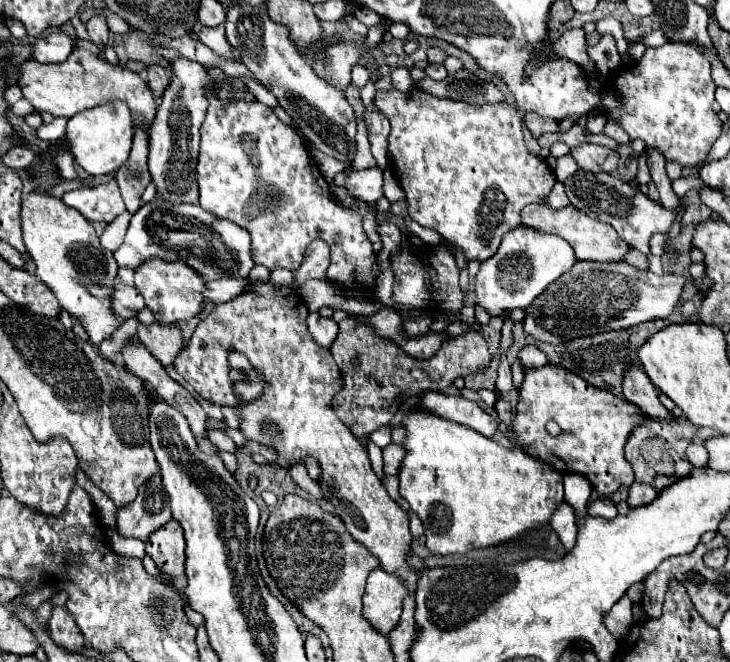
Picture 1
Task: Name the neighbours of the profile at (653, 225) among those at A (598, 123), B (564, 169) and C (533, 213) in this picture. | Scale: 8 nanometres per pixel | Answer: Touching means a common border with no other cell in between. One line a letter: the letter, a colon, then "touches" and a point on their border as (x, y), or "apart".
A: apart
B: touches (571, 174)
C: touches (601, 222)

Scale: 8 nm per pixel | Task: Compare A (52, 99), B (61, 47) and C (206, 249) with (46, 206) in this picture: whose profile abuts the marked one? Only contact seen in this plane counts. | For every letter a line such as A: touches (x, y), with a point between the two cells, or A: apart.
A: apart
B: apart
C: touches (115, 260)

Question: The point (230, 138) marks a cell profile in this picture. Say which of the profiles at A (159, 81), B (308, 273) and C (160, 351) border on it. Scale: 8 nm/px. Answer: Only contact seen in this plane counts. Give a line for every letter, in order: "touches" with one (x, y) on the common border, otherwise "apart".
A: apart
B: touches (306, 249)
C: apart

